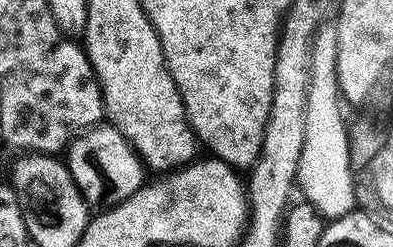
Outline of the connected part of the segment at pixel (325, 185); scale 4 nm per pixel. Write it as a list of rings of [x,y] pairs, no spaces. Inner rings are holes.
[[[324,22],[315,33],[310,45],[310,79],[306,93],[305,133],[302,138],[301,155],[298,157],[296,184],[306,202],[312,203],[326,220],[339,219],[354,210],[357,205],[355,175],[350,167],[348,149],[348,124],[341,113],[341,96],[336,75],[336,29],[332,22]]]

